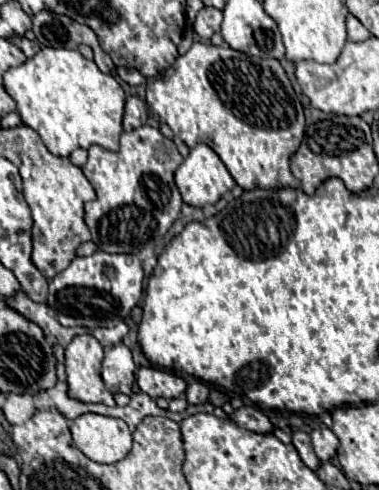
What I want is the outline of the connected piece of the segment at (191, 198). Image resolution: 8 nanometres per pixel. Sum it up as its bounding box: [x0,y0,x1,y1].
[176,143,236,207]

